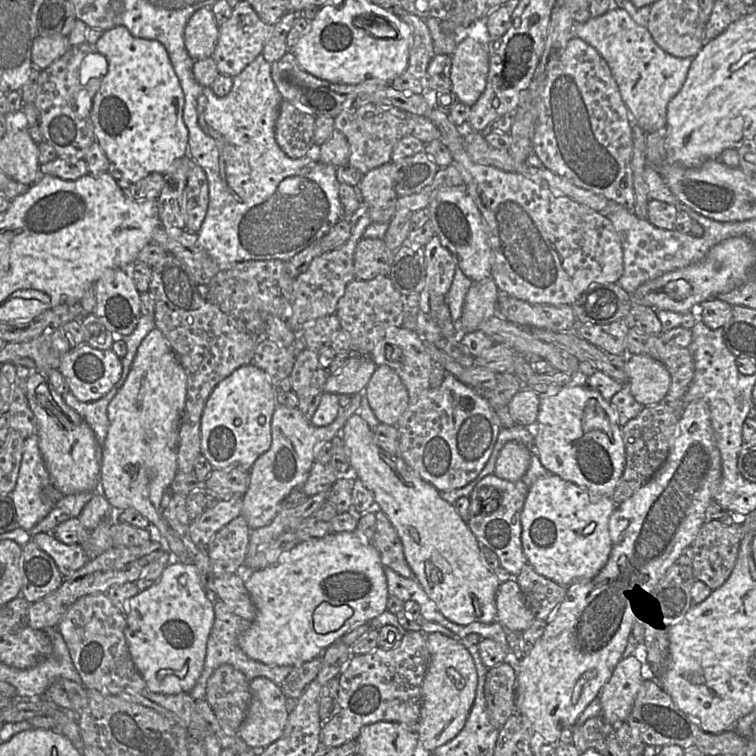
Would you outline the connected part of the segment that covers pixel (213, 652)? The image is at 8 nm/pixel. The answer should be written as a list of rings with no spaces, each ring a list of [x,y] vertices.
[[[216,599],[214,602],[212,602],[212,604],[214,610],[214,623],[207,640],[204,667],[196,685],[189,693],[190,696],[194,700],[205,700],[207,681],[214,672],[214,670],[222,664],[232,665],[234,668],[241,671],[246,676],[248,681],[251,681],[256,677],[262,676],[266,677],[275,685],[280,687],[287,675],[292,671],[293,667],[289,665],[266,665],[264,663],[249,658],[240,648],[239,638],[250,627],[251,622],[248,622],[240,616],[235,615],[220,599]]]

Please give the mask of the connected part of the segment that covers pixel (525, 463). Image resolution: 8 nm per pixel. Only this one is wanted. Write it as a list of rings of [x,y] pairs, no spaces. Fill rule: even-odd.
[[[517,441],[507,442],[496,460],[494,475],[511,482],[522,479],[531,463],[529,448]]]

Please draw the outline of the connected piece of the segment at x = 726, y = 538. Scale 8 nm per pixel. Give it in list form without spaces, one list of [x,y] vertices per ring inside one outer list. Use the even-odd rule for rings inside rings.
[[[718,519],[706,521],[692,543],[692,568],[695,578],[704,582],[712,591],[721,587],[735,567],[741,539],[741,524],[734,522],[731,525],[724,525]]]

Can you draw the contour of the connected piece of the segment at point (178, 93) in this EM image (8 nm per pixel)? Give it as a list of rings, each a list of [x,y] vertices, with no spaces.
[[[121,25],[105,30],[94,46],[108,63],[91,111],[95,141],[131,184],[152,172],[164,174],[177,160],[188,156],[188,129],[183,121],[184,94],[165,47],[157,40],[135,37]]]

